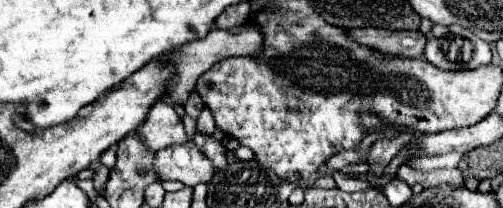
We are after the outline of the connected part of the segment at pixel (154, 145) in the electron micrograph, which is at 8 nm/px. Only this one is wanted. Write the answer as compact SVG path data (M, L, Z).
M162 100L150 108L146 122L138 128L136 134L144 138L154 152L174 144L184 144L188 140L180 116L176 116L176 110Z

